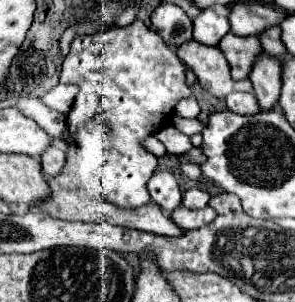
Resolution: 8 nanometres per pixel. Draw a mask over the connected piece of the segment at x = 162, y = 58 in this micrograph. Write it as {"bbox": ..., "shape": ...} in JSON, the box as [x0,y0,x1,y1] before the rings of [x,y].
{"bbox":[61,21,191,207],"shape":[[[143,21],[97,35],[81,35],[71,41],[69,53],[63,59],[61,83],[85,83],[85,87],[95,83],[99,87],[99,115],[113,131],[107,139],[107,161],[101,171],[101,193],[107,201],[119,207],[149,203],[147,181],[157,167],[157,157],[145,151],[141,141],[163,123],[163,117],[173,113],[179,99],[191,95],[185,83],[185,69],[177,53]]]}

